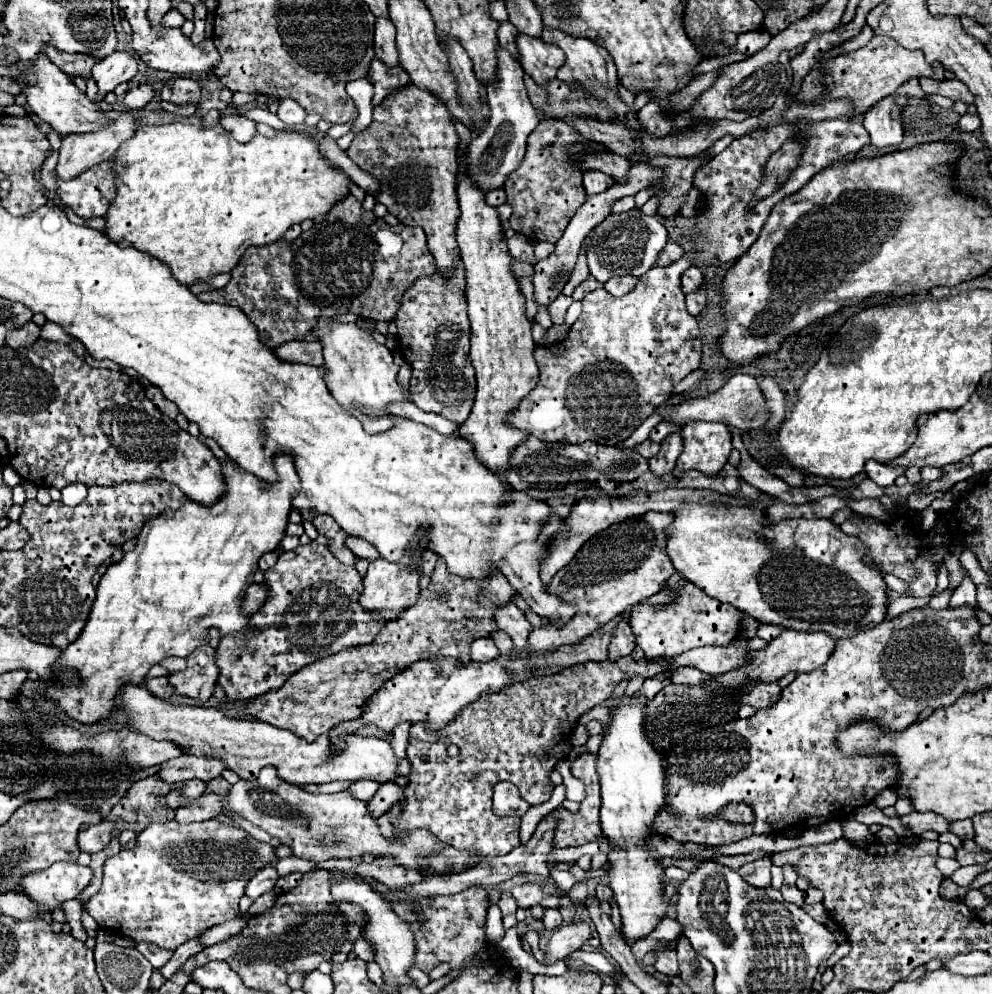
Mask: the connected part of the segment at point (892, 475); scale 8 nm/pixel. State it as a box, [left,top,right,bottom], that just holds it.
[865,460,905,486]

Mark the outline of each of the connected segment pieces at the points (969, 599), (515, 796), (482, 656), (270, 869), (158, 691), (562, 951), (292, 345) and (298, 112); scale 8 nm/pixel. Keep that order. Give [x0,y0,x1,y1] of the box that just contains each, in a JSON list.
[[951,576,975,608],[493,782,529,816],[471,638,499,662],[245,866,277,900],[145,678,173,700],[543,922,591,964],[275,340,323,366],[277,98,307,124]]

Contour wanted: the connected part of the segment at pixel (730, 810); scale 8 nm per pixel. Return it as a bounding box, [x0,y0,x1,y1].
[719,802,755,824]

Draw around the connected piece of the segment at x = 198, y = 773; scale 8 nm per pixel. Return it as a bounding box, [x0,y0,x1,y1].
[159,754,225,782]

